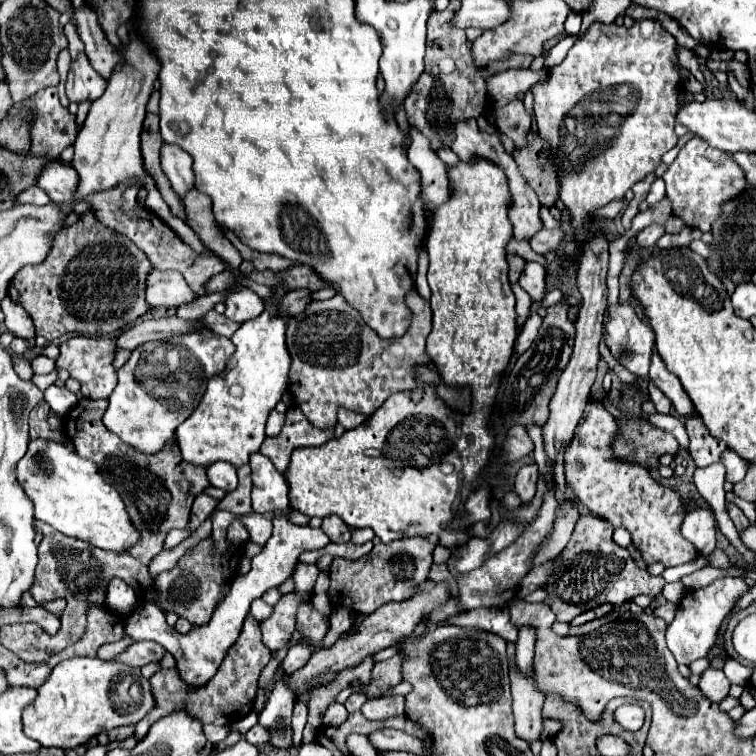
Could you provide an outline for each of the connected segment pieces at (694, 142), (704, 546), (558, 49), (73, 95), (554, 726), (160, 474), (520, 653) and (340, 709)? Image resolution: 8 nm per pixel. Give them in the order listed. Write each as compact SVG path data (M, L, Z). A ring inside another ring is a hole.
M693 137L681 147L675 161L663 173L663 179L667 183L667 197L673 203L673 215L701 231L711 231L713 223L721 217L721 207L747 189L745 173L733 157L713 149L701 137Z
M705 507L689 509L681 525L681 533L699 549L701 555L709 555L717 543L715 539L717 527L715 527L715 517L711 509L705 509Z
M565 37L565 39L561 39L561 41L549 51L545 65L547 65L547 67L555 67L555 65L559 65L559 63L565 59L565 55L567 55L567 51L571 49L573 43L575 43L575 37Z
M71 23L65 25L65 35L69 39L69 53L73 57L69 79L67 79L67 99L73 103L83 101L95 101L105 91L105 79L89 65L89 59L85 55L85 47L81 45L81 39L77 37L77 31Z
M546 719L543 723L543 731L541 734L541 740L553 738L562 728L559 721L554 719Z
M81 399L77 409L73 407L67 413L63 421L63 431L75 445L75 451L81 457L97 463L105 481L111 481L111 485L121 493L129 509L129 517L133 519L133 525L141 529L141 545L135 545L129 553L143 565L149 565L153 557L163 549L165 535L171 529L183 529L189 523L191 505L195 497L209 487L209 481L205 477L205 469L189 465L181 457L177 437L171 437L161 451L151 455L135 451L131 445L119 441L119 437L107 431L107 427L101 421L105 409L107 399ZM75 421L79 423L79 427L75 427Z
M521 627L517 641L517 667L525 671L533 669L533 649L535 649L535 629Z
M331 703L331 705L327 707L327 711L325 711L323 725L333 725L333 727L337 727L337 725L341 725L347 717L349 717L349 713L347 713L347 709L345 709L343 705Z

